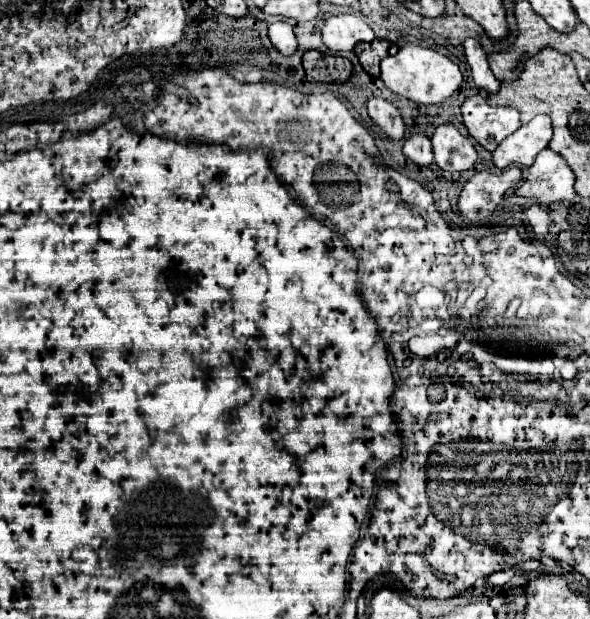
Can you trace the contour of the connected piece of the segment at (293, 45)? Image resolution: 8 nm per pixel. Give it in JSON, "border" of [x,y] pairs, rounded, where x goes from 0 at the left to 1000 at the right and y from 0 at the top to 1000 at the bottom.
{"border":[[[466,32],[456,39],[456,61],[463,68],[463,74],[480,87],[480,90],[493,90],[503,81],[503,65],[497,55],[497,45],[490,36],[483,32]]]}

